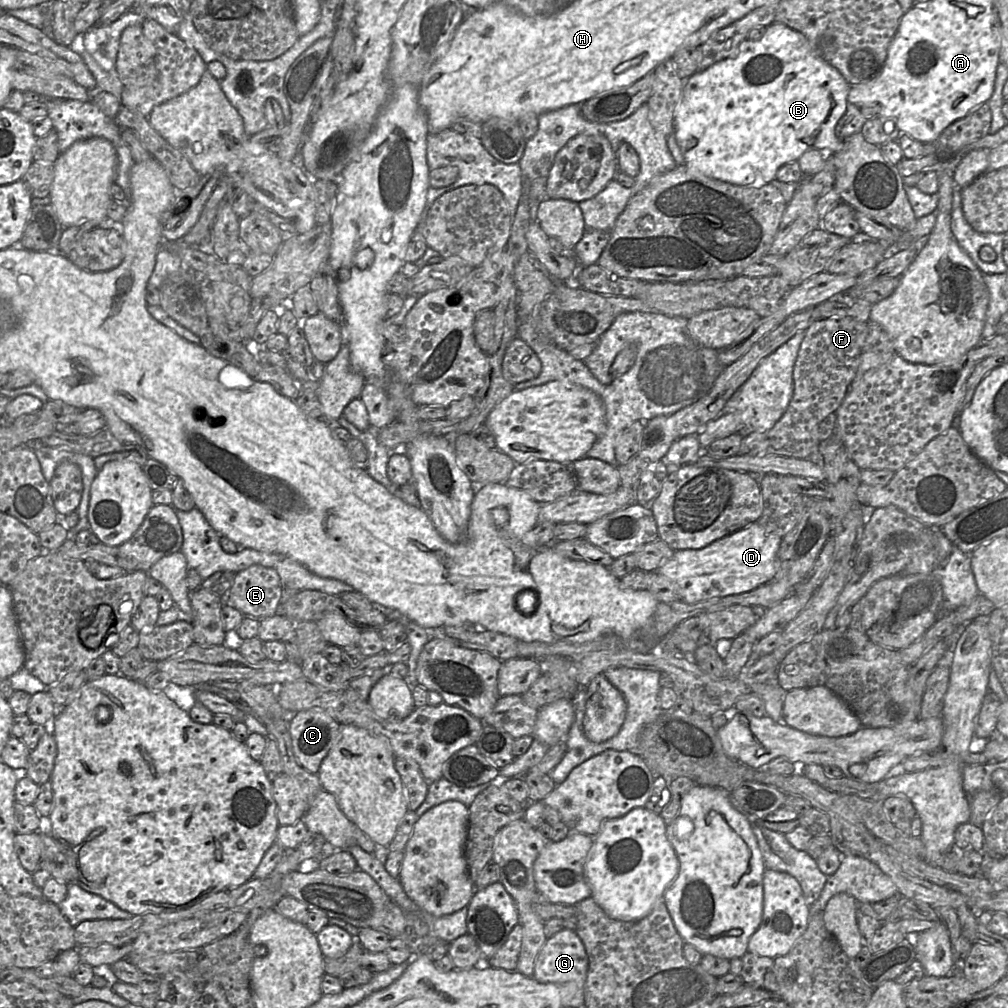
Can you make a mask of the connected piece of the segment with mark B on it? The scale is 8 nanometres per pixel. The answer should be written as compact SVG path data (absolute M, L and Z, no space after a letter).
M771 23L757 41L744 39L734 57L684 80L675 108L673 134L684 165L705 176L739 186L762 187L775 179L782 165L797 161L807 150L818 149L831 155L844 147L844 140L836 136L835 130L846 111L851 86L814 52L801 33L782 23Z

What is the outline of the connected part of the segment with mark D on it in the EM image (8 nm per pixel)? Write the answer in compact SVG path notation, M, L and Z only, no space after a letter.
M751 523L726 535L701 549L675 550L673 556L665 561L657 572L673 580L678 586L680 600L696 603L715 597L724 597L749 592L771 581L778 570L777 553L782 537L769 532L759 523Z

